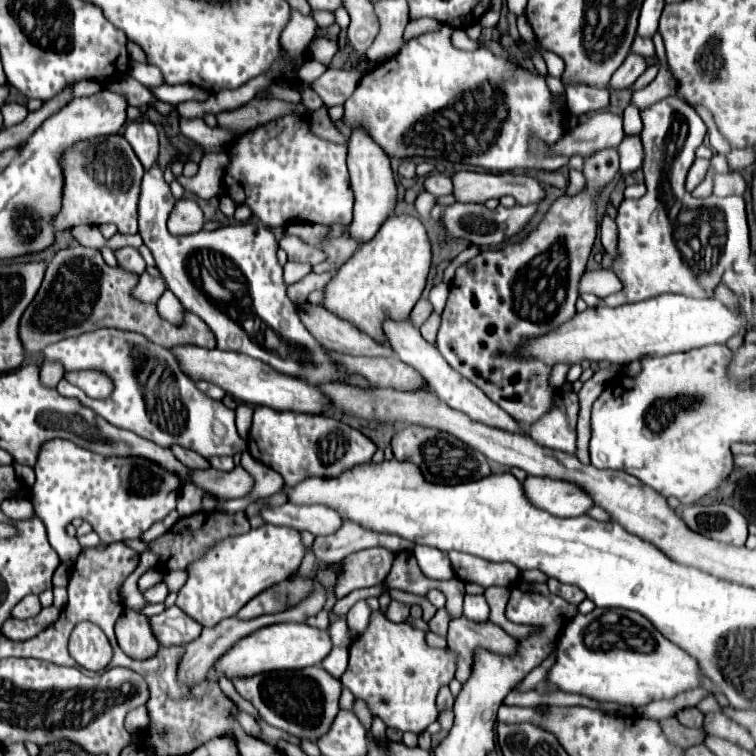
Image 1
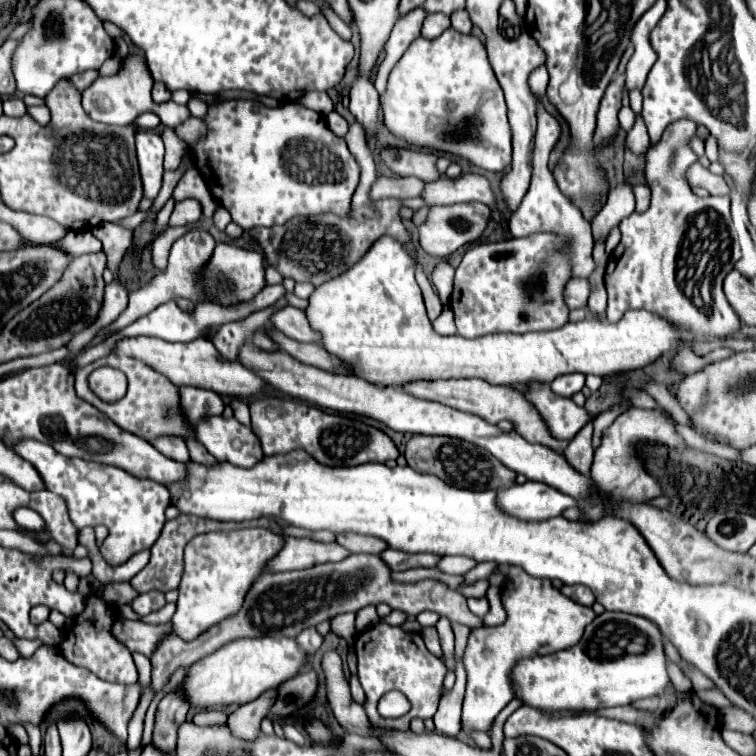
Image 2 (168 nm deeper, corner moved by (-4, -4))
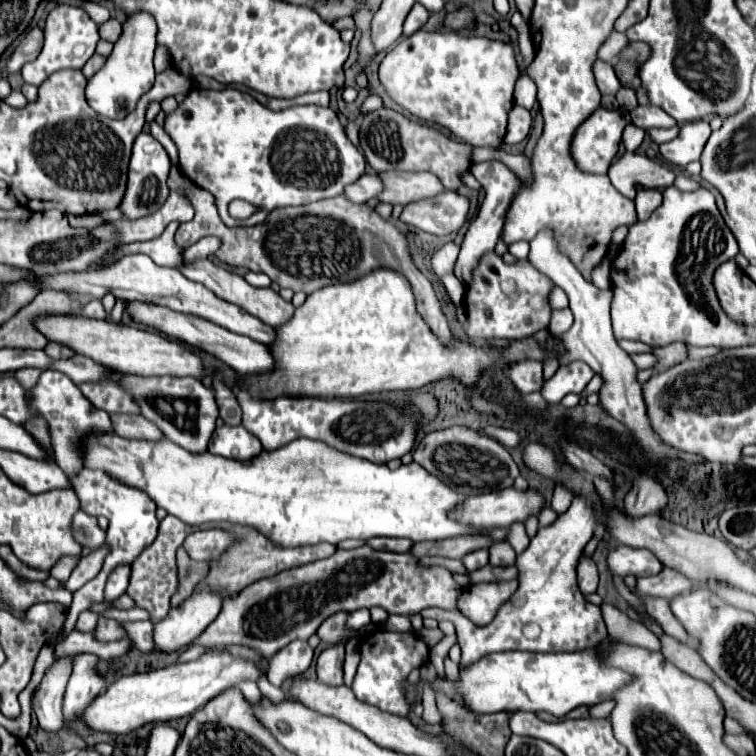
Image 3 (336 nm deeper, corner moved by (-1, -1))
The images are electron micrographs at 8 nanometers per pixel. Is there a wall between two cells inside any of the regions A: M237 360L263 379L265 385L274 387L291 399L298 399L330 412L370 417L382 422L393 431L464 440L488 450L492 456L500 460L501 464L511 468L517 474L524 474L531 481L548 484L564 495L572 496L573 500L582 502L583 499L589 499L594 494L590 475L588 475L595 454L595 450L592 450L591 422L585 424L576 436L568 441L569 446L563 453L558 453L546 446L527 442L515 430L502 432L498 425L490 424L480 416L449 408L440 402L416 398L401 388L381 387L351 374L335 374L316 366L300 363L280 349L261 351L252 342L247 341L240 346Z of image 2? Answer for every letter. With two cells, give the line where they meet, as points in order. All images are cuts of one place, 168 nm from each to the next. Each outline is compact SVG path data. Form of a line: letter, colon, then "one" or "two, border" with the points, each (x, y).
A: two, border (563, 453), (563, 457), (577, 471), (587, 474)

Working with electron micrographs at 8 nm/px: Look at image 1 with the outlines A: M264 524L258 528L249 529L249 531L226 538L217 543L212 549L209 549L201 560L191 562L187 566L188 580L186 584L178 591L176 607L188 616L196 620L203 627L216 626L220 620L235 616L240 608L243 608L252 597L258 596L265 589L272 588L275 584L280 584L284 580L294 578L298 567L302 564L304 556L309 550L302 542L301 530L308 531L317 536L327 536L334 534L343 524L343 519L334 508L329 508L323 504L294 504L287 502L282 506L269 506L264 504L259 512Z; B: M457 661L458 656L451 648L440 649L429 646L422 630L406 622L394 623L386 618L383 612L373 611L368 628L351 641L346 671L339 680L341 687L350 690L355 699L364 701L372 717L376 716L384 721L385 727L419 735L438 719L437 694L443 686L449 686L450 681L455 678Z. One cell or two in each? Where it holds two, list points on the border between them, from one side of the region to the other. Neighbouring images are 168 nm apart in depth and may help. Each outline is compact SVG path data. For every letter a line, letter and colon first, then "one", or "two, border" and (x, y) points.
A: two, border (265, 523), (290, 525), (300, 531)
B: one

